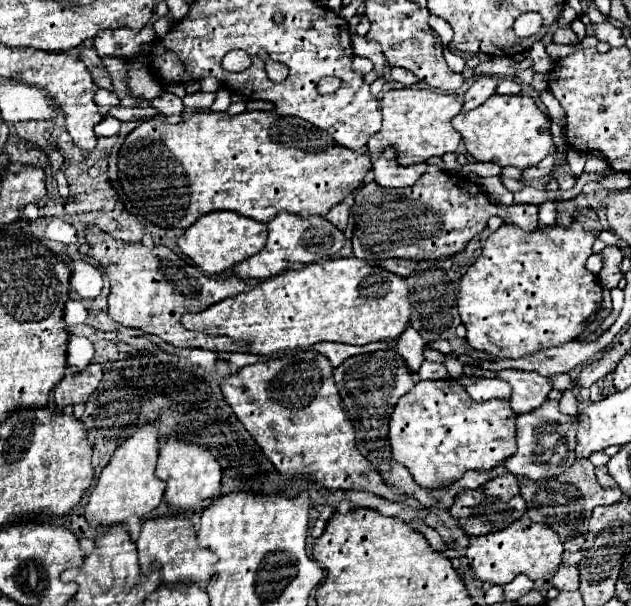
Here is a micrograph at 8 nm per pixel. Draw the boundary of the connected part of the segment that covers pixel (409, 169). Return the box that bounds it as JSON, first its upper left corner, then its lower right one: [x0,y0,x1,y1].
[373,148,427,188]

